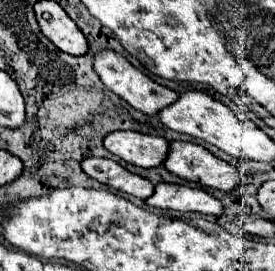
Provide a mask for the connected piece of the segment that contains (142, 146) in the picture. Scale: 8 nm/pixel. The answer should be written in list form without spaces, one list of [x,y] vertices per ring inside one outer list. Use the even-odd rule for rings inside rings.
[[[113,131],[105,139],[105,149],[137,167],[157,167],[165,161],[169,143],[163,137],[137,131]]]

